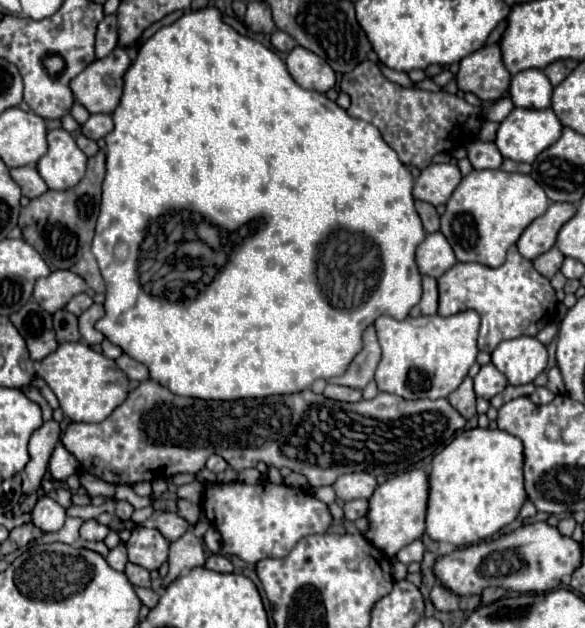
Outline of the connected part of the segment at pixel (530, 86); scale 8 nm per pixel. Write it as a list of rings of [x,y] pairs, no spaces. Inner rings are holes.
[[[522,70],[510,82],[510,96],[520,108],[550,108],[552,84],[542,70]]]

